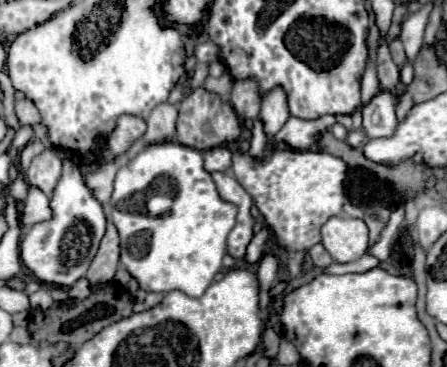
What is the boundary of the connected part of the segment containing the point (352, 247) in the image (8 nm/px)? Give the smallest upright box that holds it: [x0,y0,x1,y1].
[323,217,369,263]

